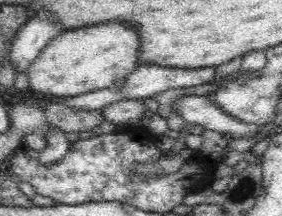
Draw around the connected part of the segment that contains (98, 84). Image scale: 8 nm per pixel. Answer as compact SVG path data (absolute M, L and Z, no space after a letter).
M98 22L96 26L88 24L86 26L80 26L80 28L71 28L71 30L64 30L59 33L37 56L36 60L32 62L32 65L27 69L28 70L28 79L30 79L30 87L32 90L36 91L36 94L46 94L47 96L60 99L63 96L76 96L83 93L88 93L91 91L101 90L109 88L120 79L128 77L130 74L134 73L139 62L140 62L140 36L138 36L138 30L134 26L128 26L128 24L122 24L122 22Z

